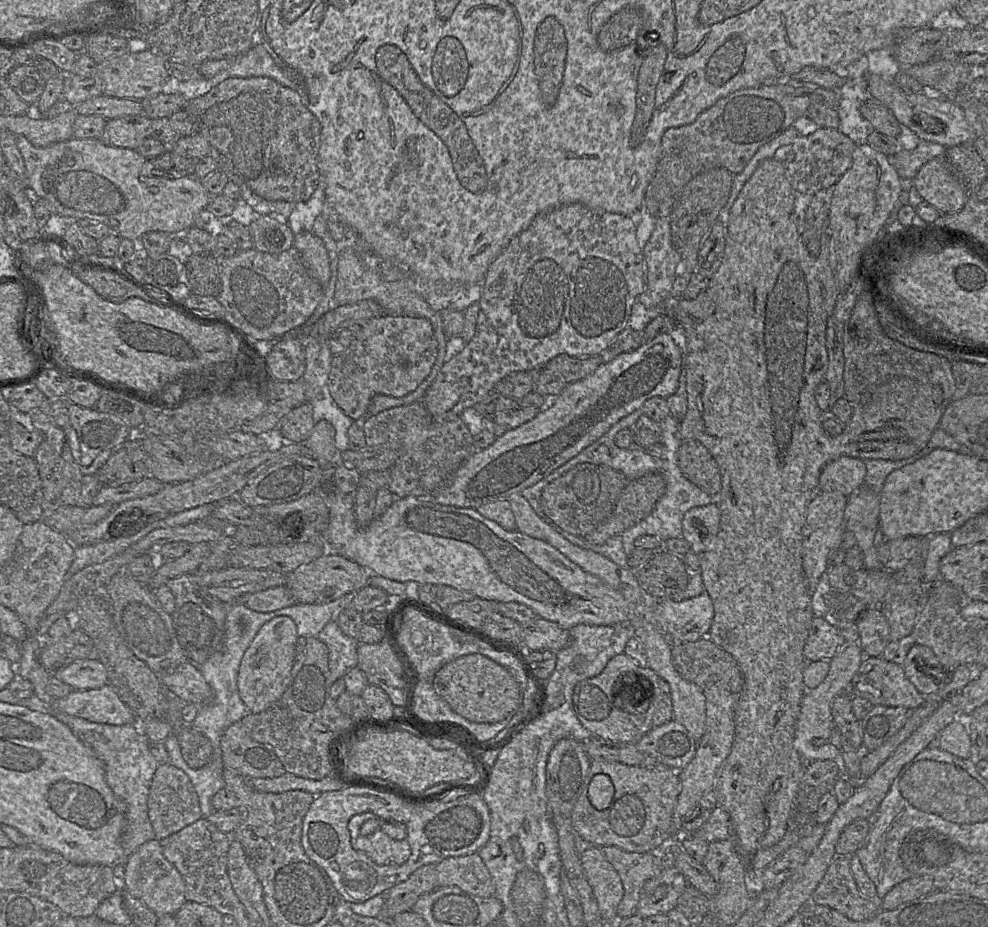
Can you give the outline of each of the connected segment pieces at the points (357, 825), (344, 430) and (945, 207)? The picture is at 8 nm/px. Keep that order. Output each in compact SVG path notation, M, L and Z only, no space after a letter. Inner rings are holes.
M370 812L352 816L348 822L351 846L356 851L365 853L378 865L402 865L411 855L411 848L407 838L400 840L391 838L382 830L383 825L366 836L360 833L364 824L379 818L379 816Z
M327 384L320 395L314 400L307 401L306 403L311 403L312 405L315 424L324 420L330 422L334 426L336 430L336 447L341 452L351 450L349 447L348 429L355 420L349 417L336 404L328 390Z
M945 154L920 168L914 178L914 187L922 199L941 214L960 211L968 198L967 190L953 174Z

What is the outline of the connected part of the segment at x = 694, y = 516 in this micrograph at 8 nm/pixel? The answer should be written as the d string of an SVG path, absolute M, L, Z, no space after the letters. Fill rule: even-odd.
M714 500L708 505L692 507L682 520L682 535L690 550L700 555L713 544L720 526L720 509Z

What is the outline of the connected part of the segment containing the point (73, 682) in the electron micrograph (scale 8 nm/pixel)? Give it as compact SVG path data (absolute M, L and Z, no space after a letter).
M98 659L74 661L54 675L74 690L99 689L108 684L106 669Z

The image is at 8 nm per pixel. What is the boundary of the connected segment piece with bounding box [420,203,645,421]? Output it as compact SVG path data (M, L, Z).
M581 203L562 205L539 214L530 226L514 237L490 264L482 284L480 311L476 332L464 349L445 362L437 377L426 390L422 400L425 408L437 421L450 421L460 418L467 408L474 408L483 398L490 394L495 385L507 375L514 372L539 372L552 358L560 354L570 356L599 355L605 351L616 336L627 327L634 303L645 288L645 262L643 248L636 238L636 226L628 215L620 213L595 211Z

